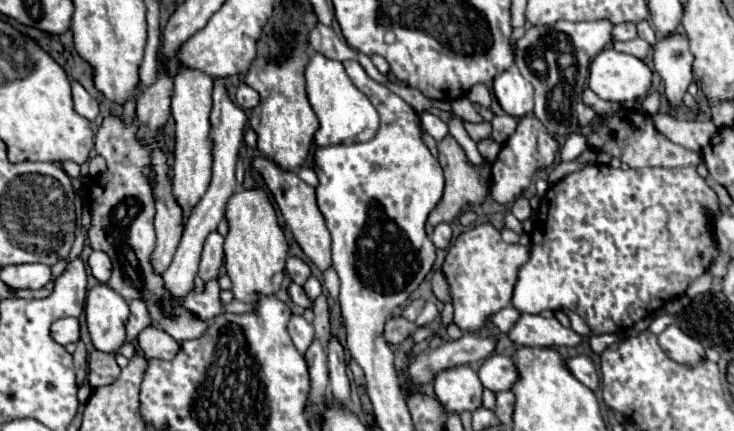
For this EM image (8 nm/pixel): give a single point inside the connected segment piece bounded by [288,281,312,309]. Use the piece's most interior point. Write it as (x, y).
(296, 292)

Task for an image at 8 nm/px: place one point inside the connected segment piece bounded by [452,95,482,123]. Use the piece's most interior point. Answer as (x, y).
(463, 106)

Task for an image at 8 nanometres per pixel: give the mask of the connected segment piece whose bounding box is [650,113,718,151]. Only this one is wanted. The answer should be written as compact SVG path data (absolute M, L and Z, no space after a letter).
M654 113L650 115L654 127L666 135L672 143L682 145L690 151L702 149L710 137L718 131L712 121L700 121L700 119L676 119L668 113Z

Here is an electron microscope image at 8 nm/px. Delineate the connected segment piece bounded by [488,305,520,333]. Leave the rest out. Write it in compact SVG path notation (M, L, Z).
M510 305L510 307L500 309L498 313L490 315L488 319L490 319L490 321L492 321L500 331L504 331L504 333L506 333L506 331L510 331L510 327L512 327L512 325L514 325L514 321L518 319L518 315L520 315L520 313L518 313L518 309L514 309L514 307Z

